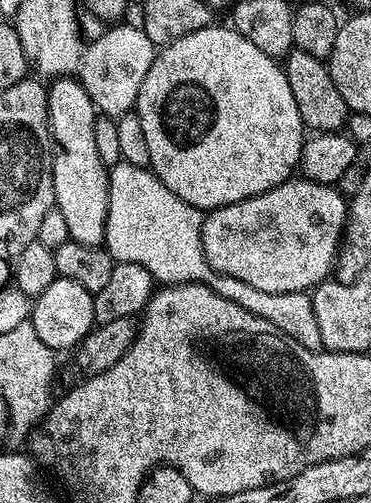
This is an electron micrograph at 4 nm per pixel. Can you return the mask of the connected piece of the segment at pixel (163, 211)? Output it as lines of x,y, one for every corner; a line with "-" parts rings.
120,161
110,168
107,184
109,213
105,246
116,263
132,263
141,265
141,269
149,269
159,285
200,283
211,287
213,293
221,293
221,297
233,301
233,305
241,305
241,309
257,313
257,317
269,321
269,325
277,325
277,329
293,337
297,345
305,345
305,349
310,351
323,350
321,328
313,314
310,294
306,291
261,293
261,289
253,289
253,285
245,281
237,281
237,277
216,273
209,261
205,261
201,245
204,212
189,205
189,201
181,201
181,197
164,185
154,171

